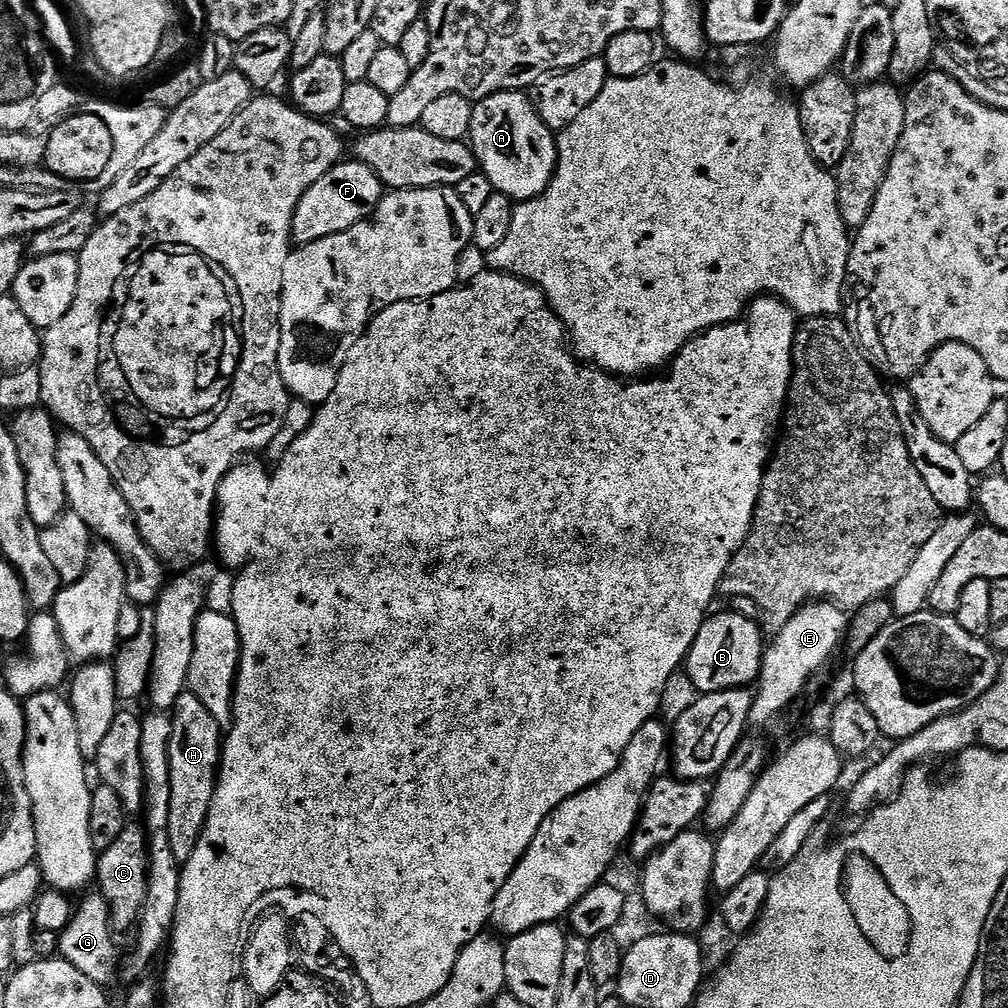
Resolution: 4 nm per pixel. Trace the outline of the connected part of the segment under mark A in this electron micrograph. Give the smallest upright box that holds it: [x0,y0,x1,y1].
[470,91,556,202]

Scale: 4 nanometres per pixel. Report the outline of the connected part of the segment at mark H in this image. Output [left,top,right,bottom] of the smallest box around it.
[168,691,222,866]

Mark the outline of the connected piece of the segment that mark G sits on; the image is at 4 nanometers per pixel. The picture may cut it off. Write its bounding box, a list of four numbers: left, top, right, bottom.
[58,890,122,989]

